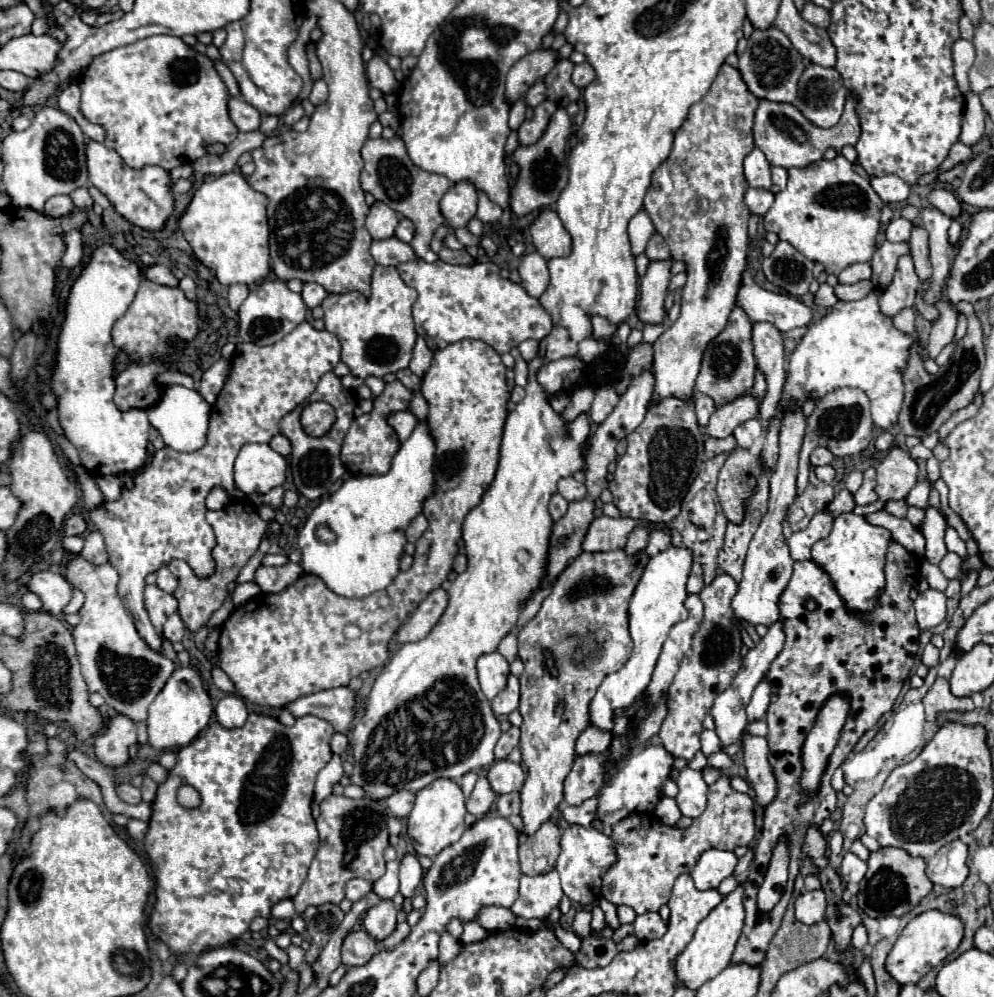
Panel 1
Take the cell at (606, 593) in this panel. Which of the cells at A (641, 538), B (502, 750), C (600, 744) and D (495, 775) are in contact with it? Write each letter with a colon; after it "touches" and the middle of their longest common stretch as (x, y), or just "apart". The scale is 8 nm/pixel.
A: touches (631, 555)
B: touches (520, 736)
C: touches (577, 738)
D: touches (524, 780)

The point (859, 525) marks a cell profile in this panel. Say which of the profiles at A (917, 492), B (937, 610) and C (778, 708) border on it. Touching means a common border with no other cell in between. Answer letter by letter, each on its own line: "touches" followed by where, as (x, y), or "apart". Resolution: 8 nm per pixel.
A: apart
B: apart
C: touches (841, 596)

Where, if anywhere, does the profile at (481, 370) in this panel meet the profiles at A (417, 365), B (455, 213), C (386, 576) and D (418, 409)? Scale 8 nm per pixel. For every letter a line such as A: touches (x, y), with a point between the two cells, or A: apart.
A: touches (429, 366)
B: apart
C: touches (433, 464)
D: touches (427, 404)

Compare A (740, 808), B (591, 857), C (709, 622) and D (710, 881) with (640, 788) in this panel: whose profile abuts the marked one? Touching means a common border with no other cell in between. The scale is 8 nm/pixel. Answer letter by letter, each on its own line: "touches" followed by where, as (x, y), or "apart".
A: touches (628, 817)
B: touches (592, 825)
C: touches (666, 749)
D: apart

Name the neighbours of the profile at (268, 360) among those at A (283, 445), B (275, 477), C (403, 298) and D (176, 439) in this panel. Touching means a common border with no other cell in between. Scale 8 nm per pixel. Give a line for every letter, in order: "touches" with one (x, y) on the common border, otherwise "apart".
A: touches (273, 437)
B: touches (234, 463)
C: touches (337, 339)
D: touches (203, 444)

